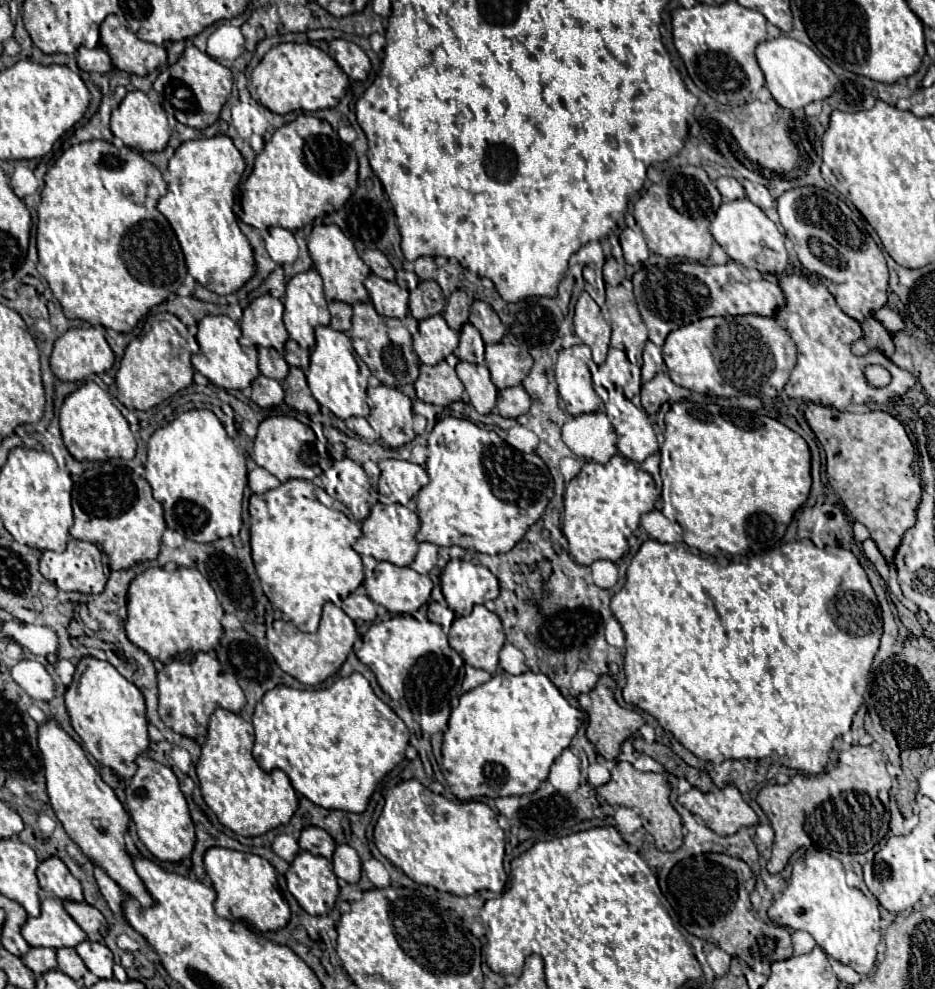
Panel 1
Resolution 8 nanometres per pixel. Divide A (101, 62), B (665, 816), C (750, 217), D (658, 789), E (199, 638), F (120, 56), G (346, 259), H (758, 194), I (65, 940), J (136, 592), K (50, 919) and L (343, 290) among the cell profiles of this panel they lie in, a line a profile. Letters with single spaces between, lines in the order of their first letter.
A
B D
C
E J
F
G L
H
I K

